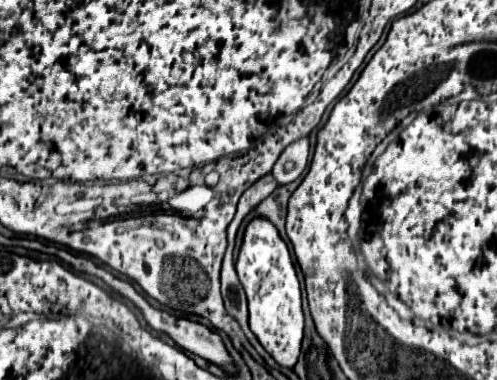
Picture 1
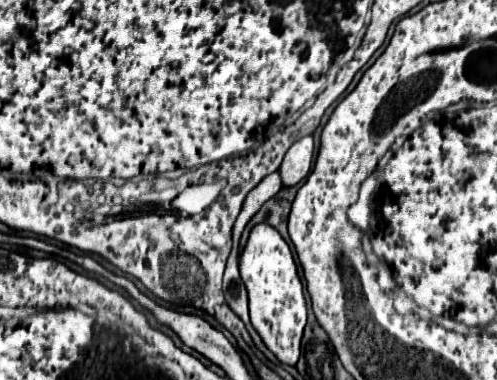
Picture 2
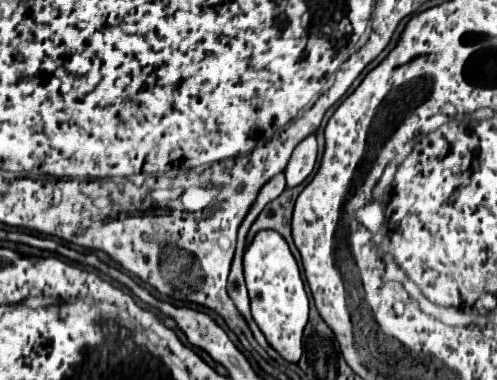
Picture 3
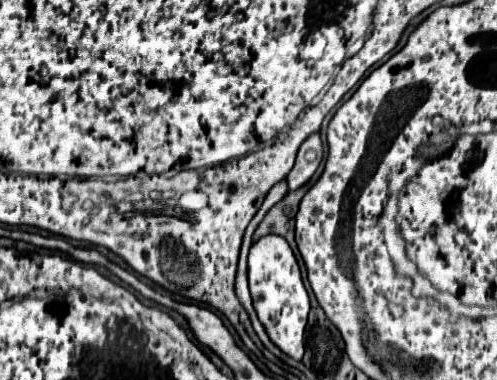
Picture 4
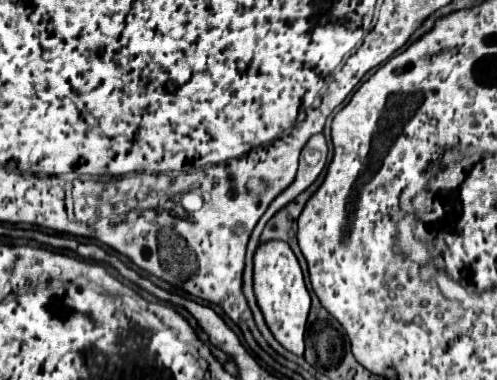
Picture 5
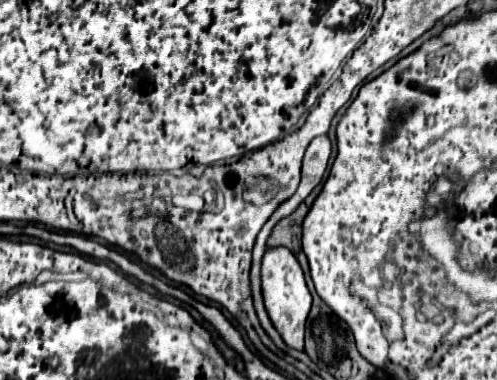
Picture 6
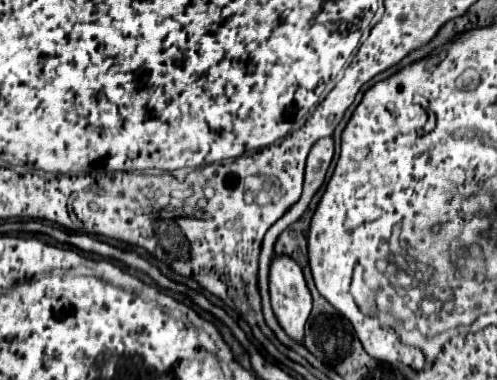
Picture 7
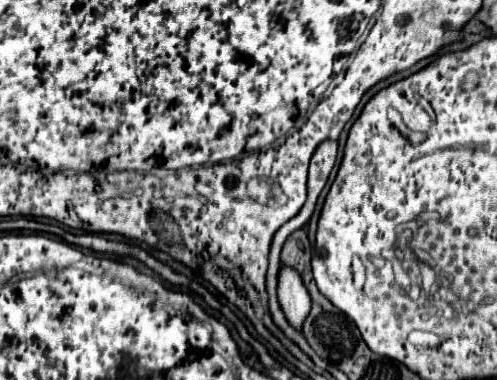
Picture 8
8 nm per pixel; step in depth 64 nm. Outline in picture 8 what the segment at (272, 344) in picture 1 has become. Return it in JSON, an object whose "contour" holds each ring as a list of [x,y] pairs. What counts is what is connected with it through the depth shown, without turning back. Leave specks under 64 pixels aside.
{"contour":[[[288,266],[280,268],[278,296],[280,296],[280,306],[288,316],[288,322],[292,322],[296,328],[302,328],[302,322],[310,312],[310,296],[296,270]]]}

